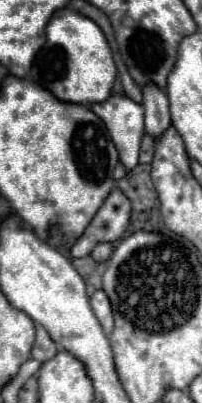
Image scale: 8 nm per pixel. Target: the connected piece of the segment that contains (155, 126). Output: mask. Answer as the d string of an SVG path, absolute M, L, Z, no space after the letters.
M154 82L144 84L142 96L144 96L142 106L144 106L144 118L146 118L146 132L156 138L158 134L162 134L170 126L168 96Z

